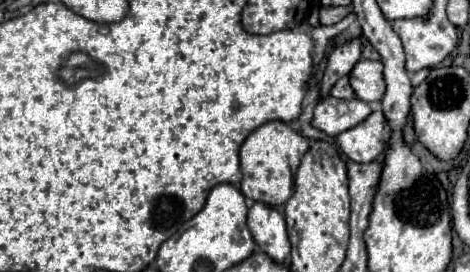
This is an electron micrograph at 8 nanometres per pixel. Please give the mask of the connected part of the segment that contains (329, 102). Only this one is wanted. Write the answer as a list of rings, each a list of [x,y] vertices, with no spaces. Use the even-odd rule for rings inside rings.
[[[327,96],[315,106],[313,126],[329,136],[337,136],[361,124],[371,112],[373,112],[371,106],[359,98],[337,100],[333,96]]]

